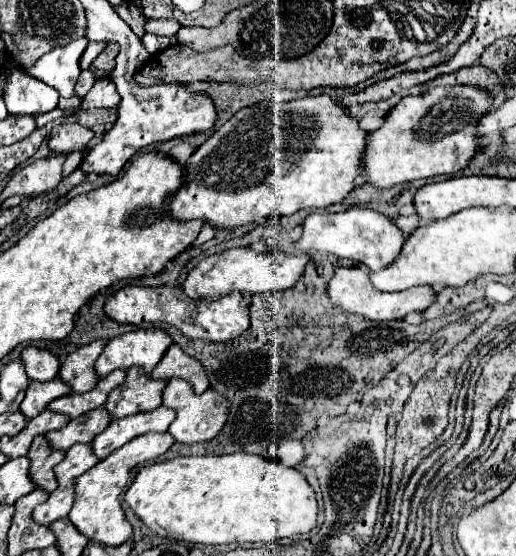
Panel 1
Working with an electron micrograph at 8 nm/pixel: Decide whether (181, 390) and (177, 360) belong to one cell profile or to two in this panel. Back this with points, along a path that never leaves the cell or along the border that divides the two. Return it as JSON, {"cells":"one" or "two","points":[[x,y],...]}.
{"cells":"two","points":[[168,380],[174,378],[185,379],[185,381],[192,383],[194,392],[197,395],[203,394],[210,388]]}

